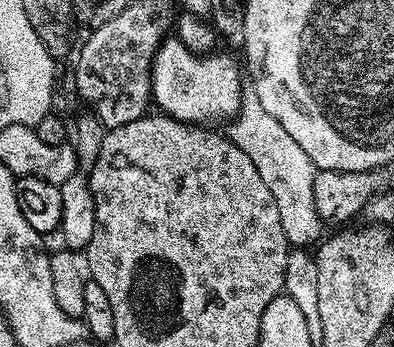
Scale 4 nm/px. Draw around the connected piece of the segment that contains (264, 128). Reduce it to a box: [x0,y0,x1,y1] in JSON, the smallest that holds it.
[227,82,322,248]

